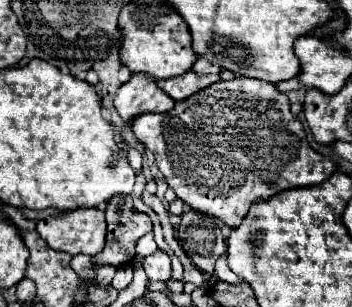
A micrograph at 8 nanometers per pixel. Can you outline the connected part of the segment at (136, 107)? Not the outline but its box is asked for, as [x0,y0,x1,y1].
[114,73,174,123]

